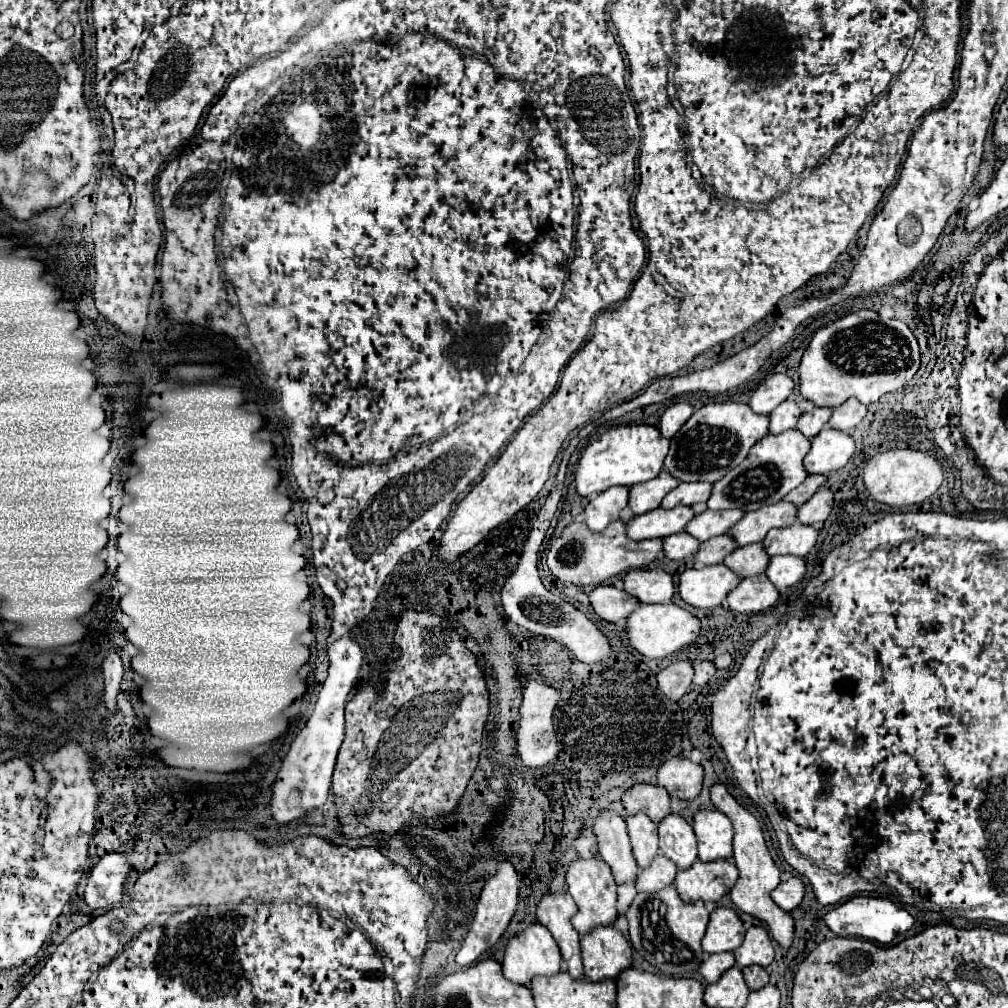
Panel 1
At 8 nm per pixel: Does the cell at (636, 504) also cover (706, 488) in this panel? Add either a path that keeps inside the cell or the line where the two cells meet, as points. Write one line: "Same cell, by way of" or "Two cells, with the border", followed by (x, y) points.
Two cells, with the border (661, 506), (664, 497), (666, 497), (666, 495), (668, 495), (670, 491), (673, 491), (676, 487), (678, 487), (678, 485), (680, 485), (681, 482)

